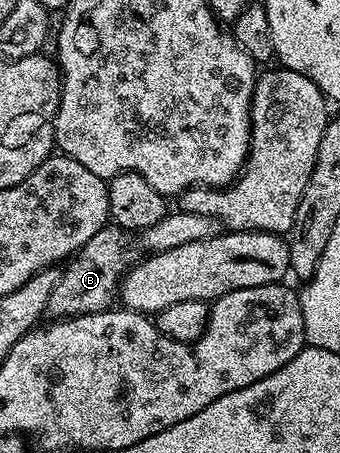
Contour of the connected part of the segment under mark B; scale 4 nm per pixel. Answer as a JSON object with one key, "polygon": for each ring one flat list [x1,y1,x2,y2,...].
{"polygon":[[115,225,97,226,94,237,80,246,63,264,56,284,50,289,46,308,53,320,70,319,74,315,86,315,94,311,106,311,113,306,118,295,118,284,133,262,129,232]]}

